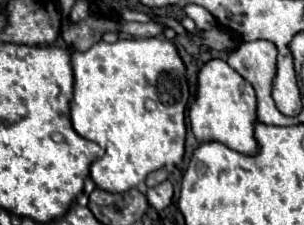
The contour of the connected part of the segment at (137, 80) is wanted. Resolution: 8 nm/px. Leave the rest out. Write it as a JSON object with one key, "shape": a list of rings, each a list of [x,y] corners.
{"shape":[[[118,39],[116,43],[98,41],[88,51],[72,53],[74,97],[70,102],[71,123],[78,135],[98,143],[106,153],[90,167],[96,187],[112,193],[124,193],[144,183],[148,173],[178,165],[184,157],[186,141],[186,107],[190,99],[186,67],[172,41],[150,39]]]}

